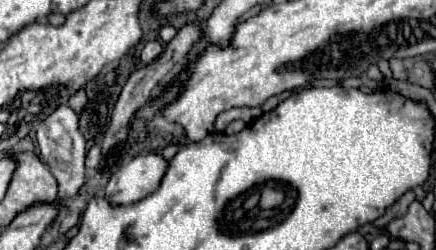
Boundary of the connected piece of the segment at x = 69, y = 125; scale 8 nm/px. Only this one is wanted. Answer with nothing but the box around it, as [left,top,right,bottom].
[37,106,87,202]

